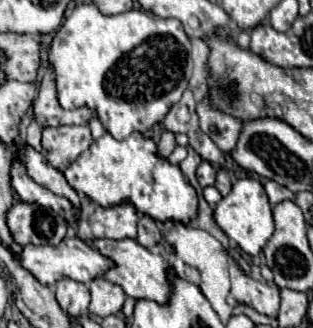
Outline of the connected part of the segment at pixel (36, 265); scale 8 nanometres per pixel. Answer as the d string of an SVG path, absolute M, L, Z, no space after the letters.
M64 238L58 246L24 246L24 252L20 254L20 262L26 270L34 274L36 280L40 280L46 286L54 286L62 278L70 278L82 284L90 284L90 280L104 276L110 268L114 268L114 262L108 256L102 256L96 248L92 248L88 242L80 238Z

